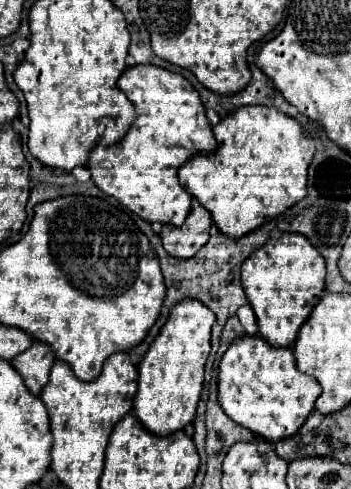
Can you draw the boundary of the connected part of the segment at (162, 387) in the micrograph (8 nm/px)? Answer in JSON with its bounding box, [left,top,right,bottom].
[133,299,213,437]

